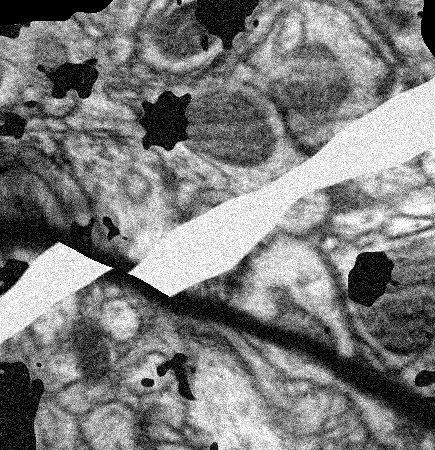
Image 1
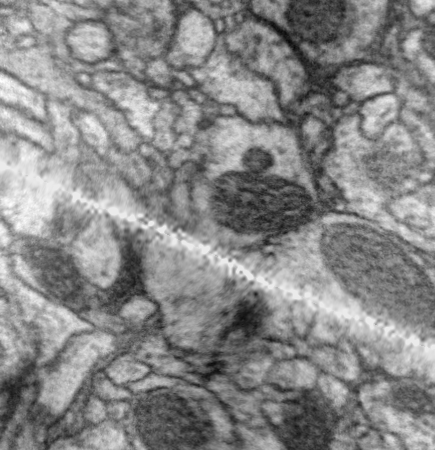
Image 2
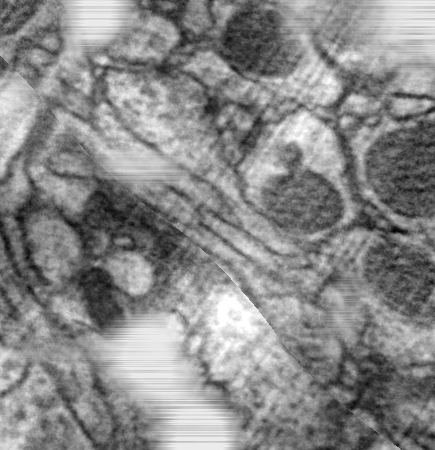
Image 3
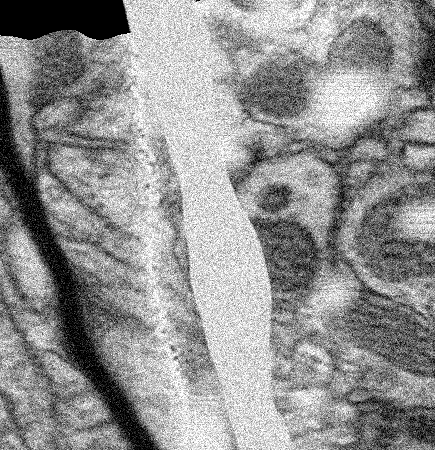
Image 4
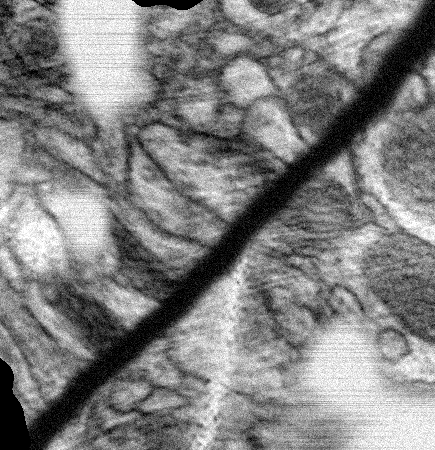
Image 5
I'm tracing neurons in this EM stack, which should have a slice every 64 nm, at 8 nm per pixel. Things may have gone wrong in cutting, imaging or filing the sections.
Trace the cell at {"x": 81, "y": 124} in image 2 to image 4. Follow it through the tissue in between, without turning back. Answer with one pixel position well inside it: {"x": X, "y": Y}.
{"x": 53, "y": 194}

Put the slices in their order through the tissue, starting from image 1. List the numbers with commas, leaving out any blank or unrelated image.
1, 3, 4, 5, 2

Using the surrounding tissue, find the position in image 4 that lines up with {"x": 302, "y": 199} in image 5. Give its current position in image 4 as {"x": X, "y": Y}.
{"x": 268, "y": 248}

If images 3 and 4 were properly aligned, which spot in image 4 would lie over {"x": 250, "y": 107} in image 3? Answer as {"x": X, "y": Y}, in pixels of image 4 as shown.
{"x": 251, "y": 146}

